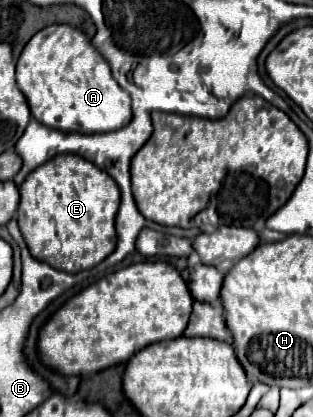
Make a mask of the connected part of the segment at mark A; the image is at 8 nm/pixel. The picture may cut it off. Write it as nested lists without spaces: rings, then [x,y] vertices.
[[[68,24],[46,26],[30,38],[16,62],[16,82],[26,96],[32,118],[60,132],[112,132],[126,126],[132,118],[130,96],[114,80],[108,62],[100,56],[96,48],[92,48],[90,40],[78,28],[72,28]]]

